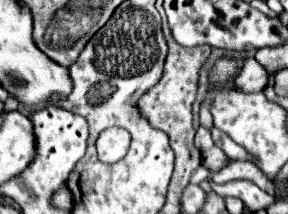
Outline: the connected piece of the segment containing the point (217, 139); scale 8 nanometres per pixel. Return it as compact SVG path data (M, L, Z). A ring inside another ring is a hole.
M212 126L210 134L212 134L214 144L216 144L230 160L238 160L238 156L240 156L240 160L248 160L248 152L246 152L246 150L238 150L238 144L236 144L234 140L230 140L224 132L220 132L218 128Z

